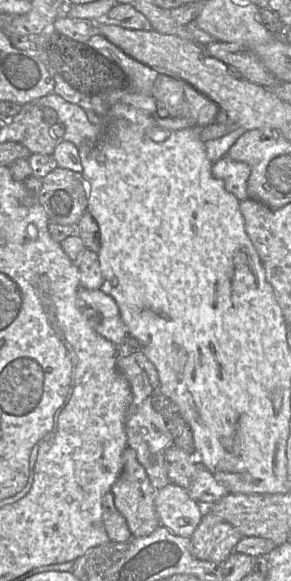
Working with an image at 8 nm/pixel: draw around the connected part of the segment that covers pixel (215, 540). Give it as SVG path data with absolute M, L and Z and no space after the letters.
M204 510L204 516L191 539L191 553L199 560L221 565L243 535L231 524Z

